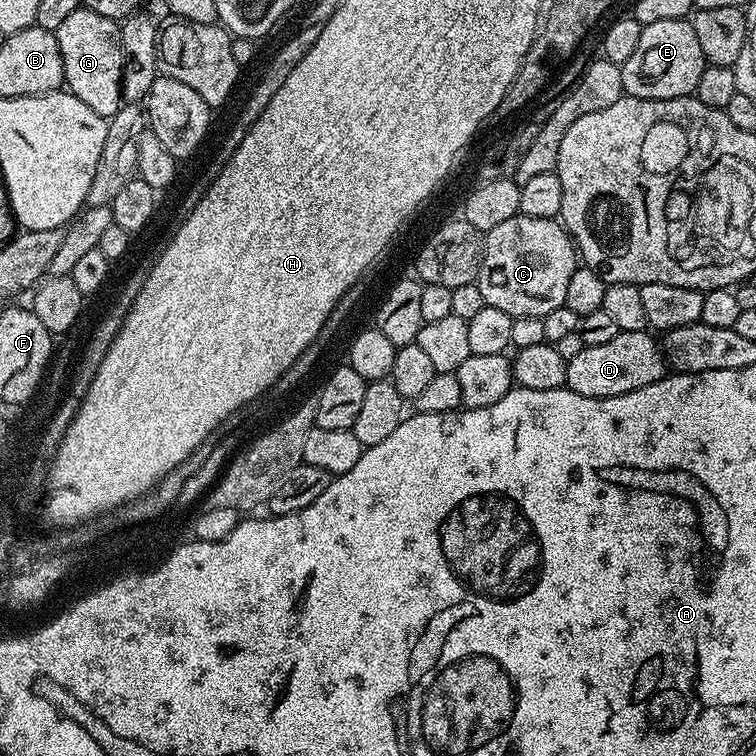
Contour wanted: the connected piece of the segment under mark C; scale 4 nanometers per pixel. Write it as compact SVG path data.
M518 214L502 222L502 226L496 226L483 237L480 272L476 276L475 284L482 290L482 298L487 307L502 310L513 318L518 316L543 318L546 314L564 307L566 289L570 286L570 278L576 273L577 267L578 253L572 237L564 231L563 223Z

